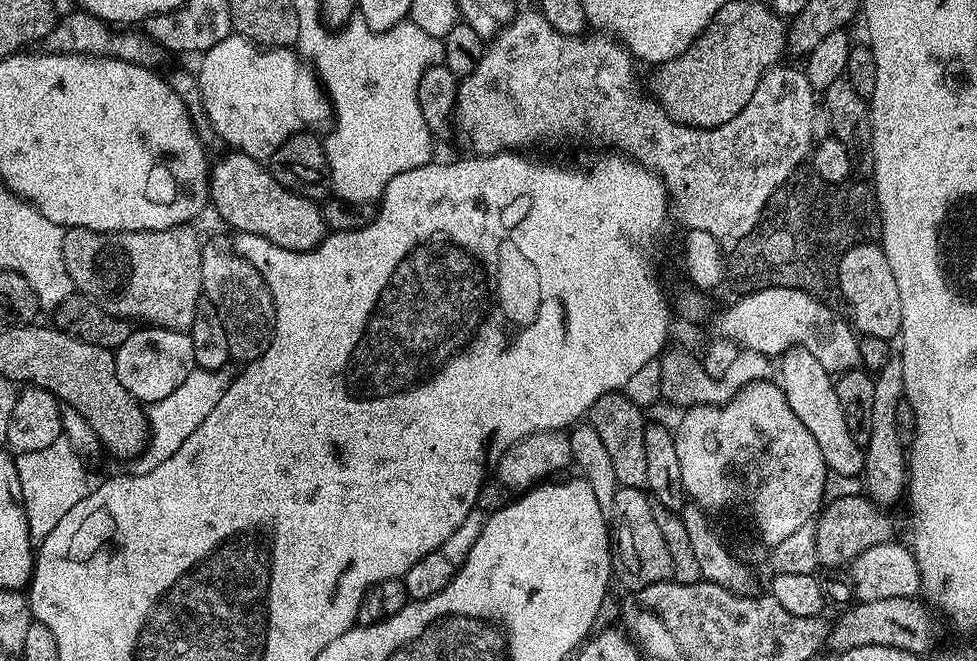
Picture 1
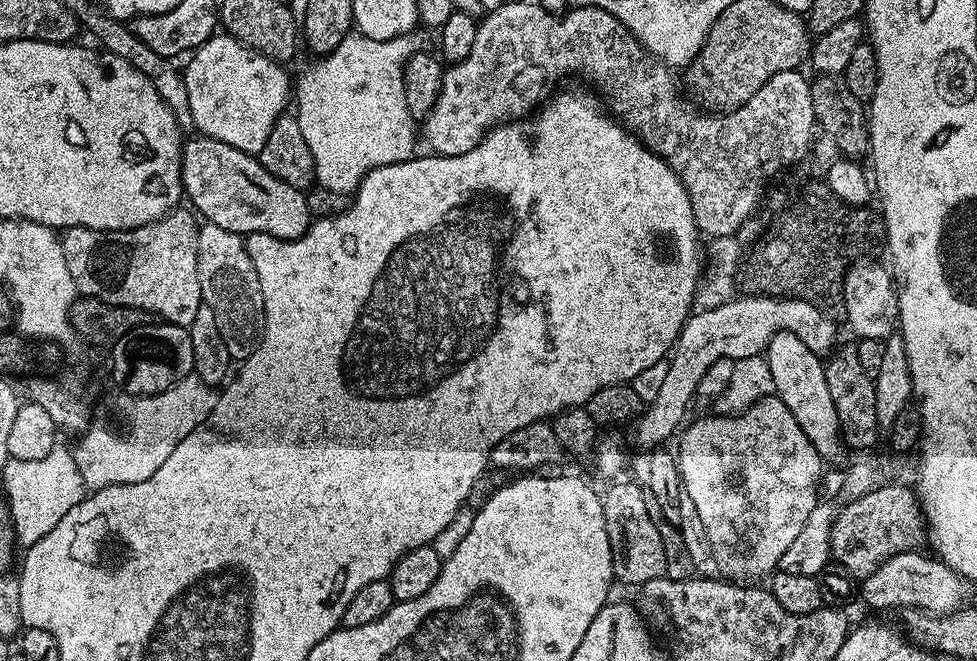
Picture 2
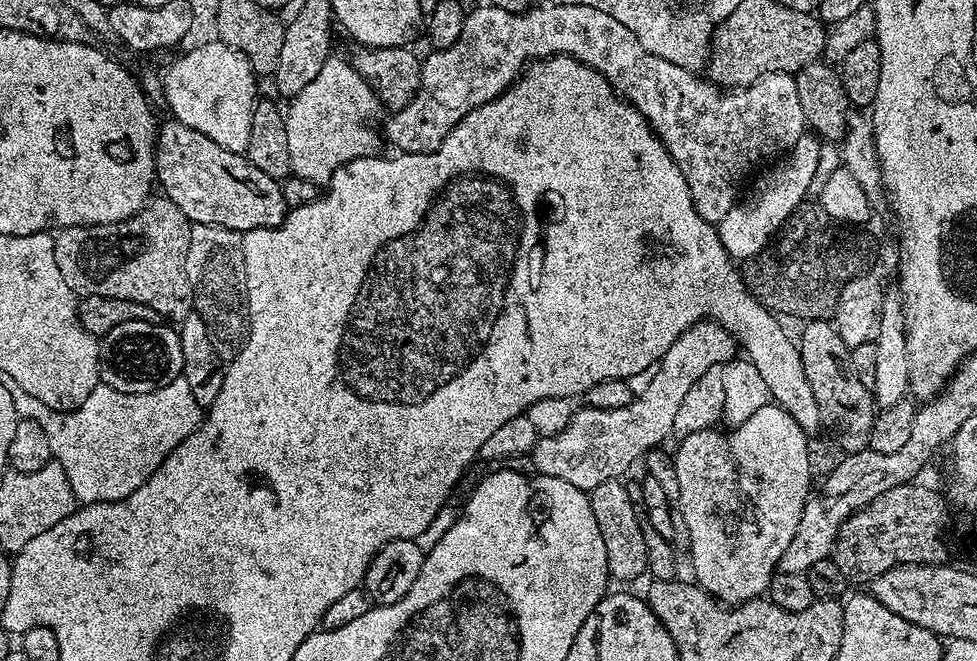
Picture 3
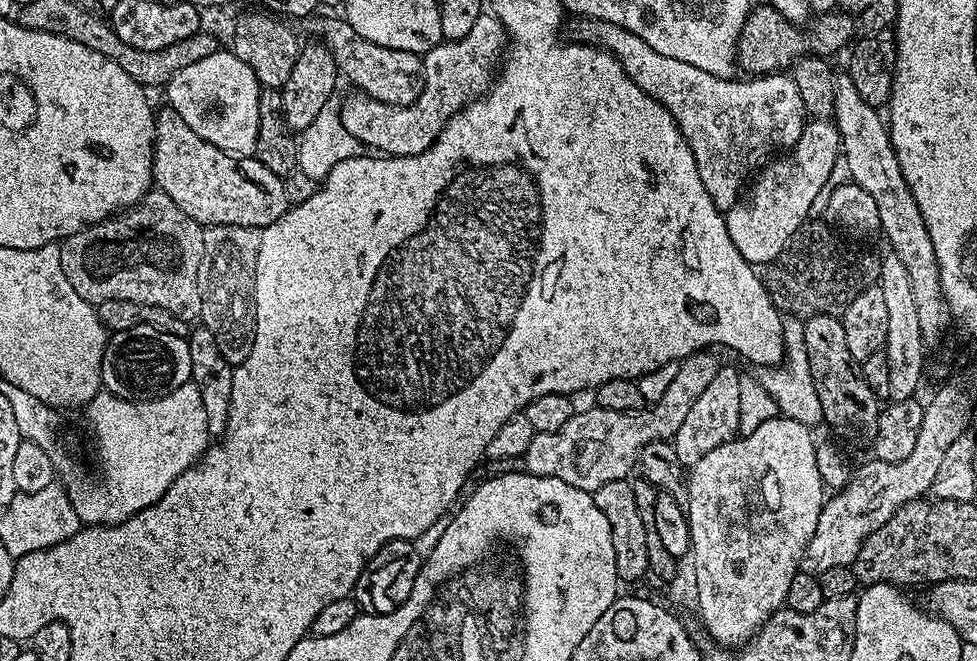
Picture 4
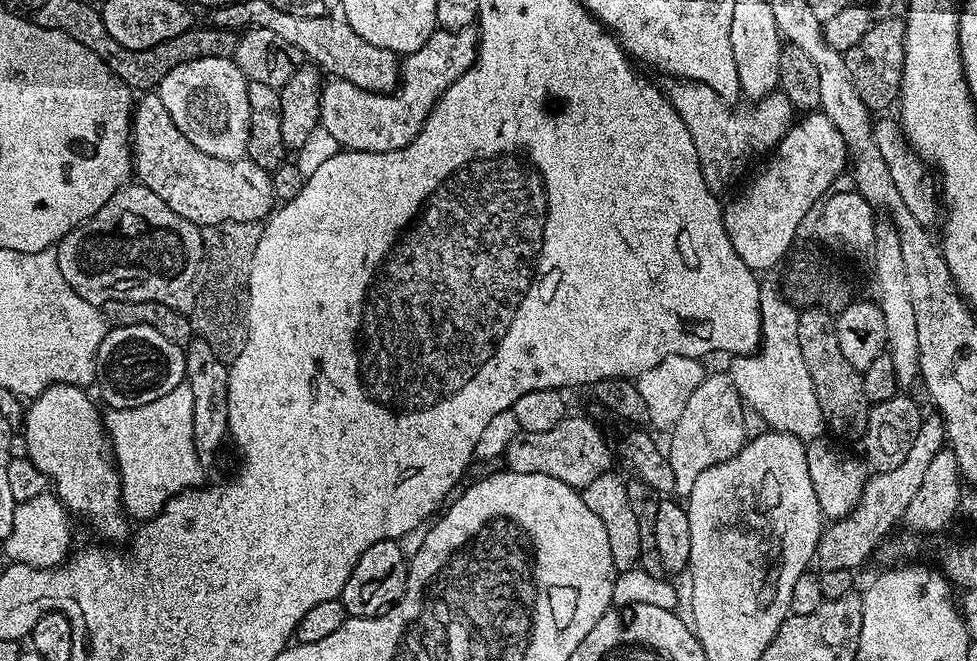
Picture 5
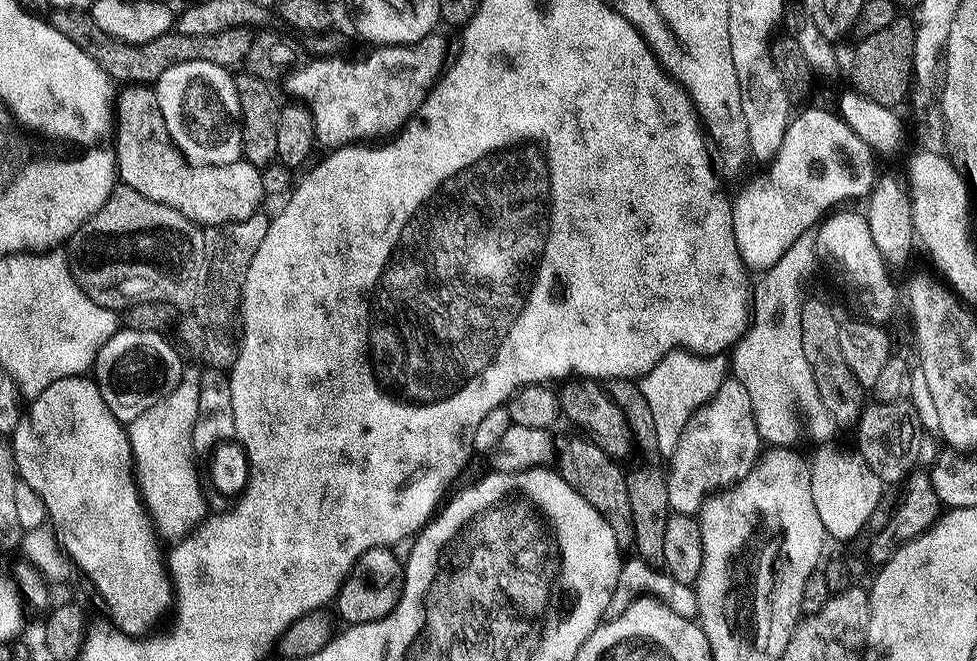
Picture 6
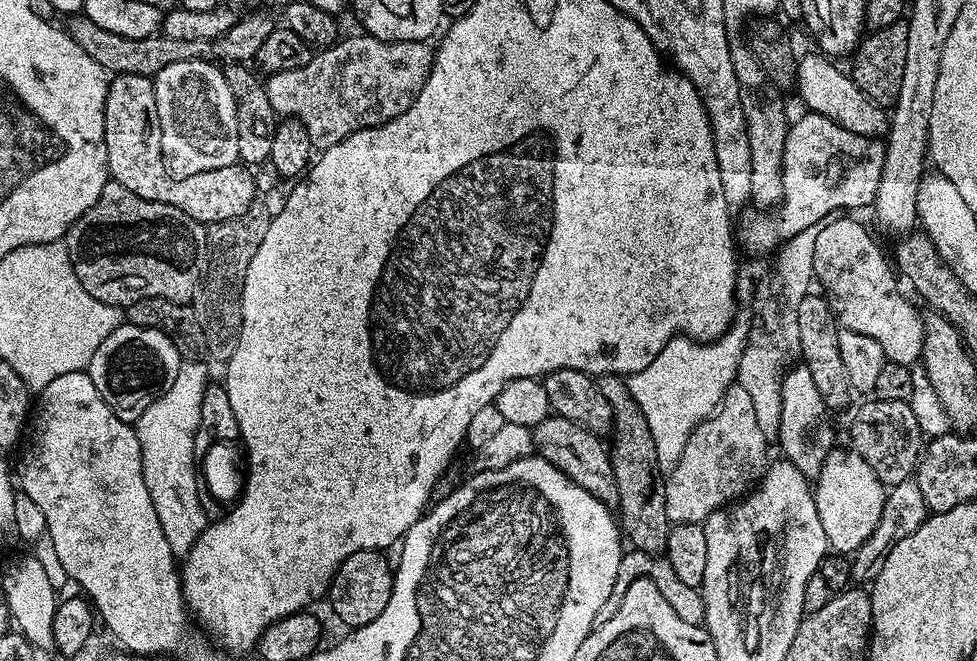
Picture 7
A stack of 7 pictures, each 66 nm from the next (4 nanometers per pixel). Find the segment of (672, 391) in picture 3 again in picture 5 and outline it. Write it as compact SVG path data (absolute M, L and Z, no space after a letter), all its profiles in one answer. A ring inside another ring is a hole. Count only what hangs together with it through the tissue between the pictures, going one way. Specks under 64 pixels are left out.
M570 414L552 430L530 432L519 437L508 447L504 460L508 462L507 467L511 472L545 474L546 477L556 478L558 481L566 482L574 489L582 490L590 482L594 482L596 478L600 477L602 473L611 471L613 467L612 452L614 456L613 447L611 450L601 430L590 419Z

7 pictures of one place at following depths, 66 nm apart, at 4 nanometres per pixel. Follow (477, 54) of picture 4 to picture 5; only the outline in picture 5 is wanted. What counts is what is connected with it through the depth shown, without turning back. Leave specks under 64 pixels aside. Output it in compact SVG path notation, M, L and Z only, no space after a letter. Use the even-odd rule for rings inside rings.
M475 27L457 32L437 30L416 52L407 53L402 64L402 75L398 87L390 92L367 92L345 80L329 79L320 94L320 123L323 131L334 134L337 145L349 152L393 152L408 148L424 123L432 114L432 108L456 80L462 78L476 63L478 32Z

